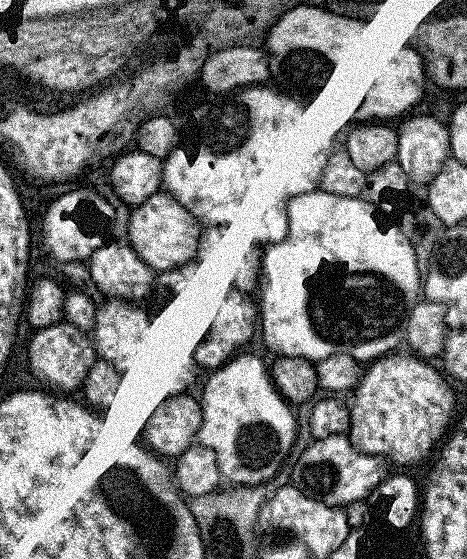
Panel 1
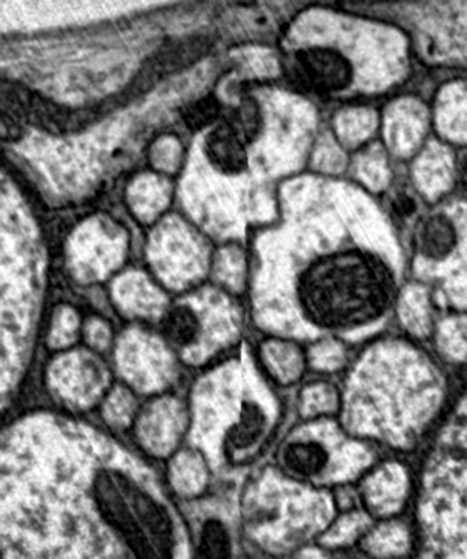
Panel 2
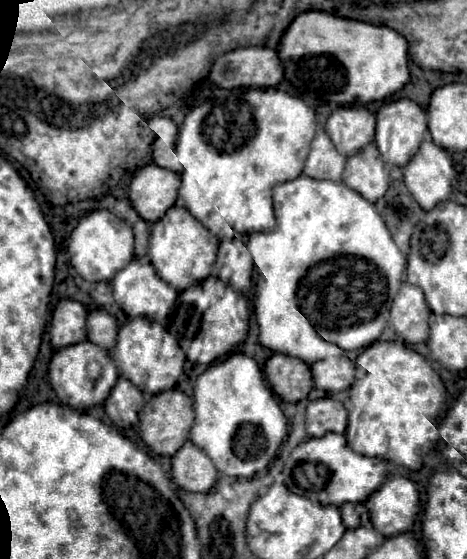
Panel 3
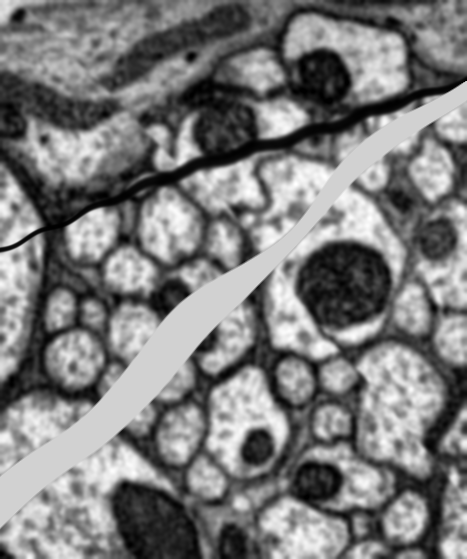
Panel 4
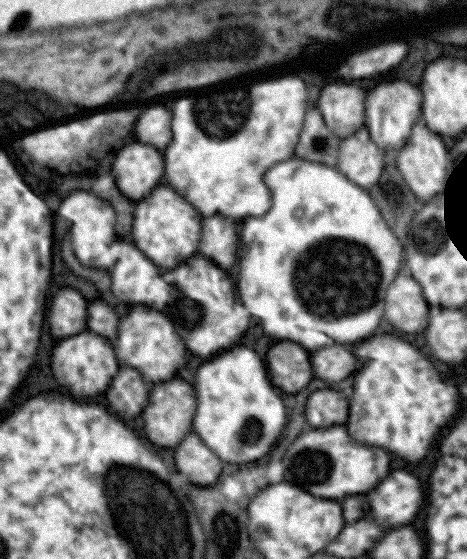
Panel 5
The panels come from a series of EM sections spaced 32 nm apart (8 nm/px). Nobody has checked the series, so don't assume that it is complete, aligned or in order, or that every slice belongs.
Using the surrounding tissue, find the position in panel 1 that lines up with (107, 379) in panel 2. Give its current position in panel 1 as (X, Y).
(90, 357)

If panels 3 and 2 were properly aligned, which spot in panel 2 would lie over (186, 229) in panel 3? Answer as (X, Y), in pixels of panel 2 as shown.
(181, 234)

